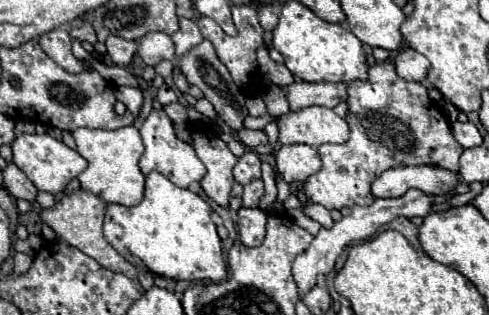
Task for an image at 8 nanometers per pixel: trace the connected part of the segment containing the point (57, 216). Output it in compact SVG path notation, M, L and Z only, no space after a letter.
M76 191L72 195L60 195L58 201L56 201L56 207L52 209L44 209L40 211L40 217L42 221L46 221L66 243L70 243L72 247L80 249L84 255L96 259L102 267L110 269L110 271L116 271L116 273L122 273L130 279L136 279L138 271L132 263L128 263L106 239L104 239L104 233L102 233L102 223L104 223L104 213L106 213L106 203L102 199L98 199L96 195L92 193L86 193L86 191Z

